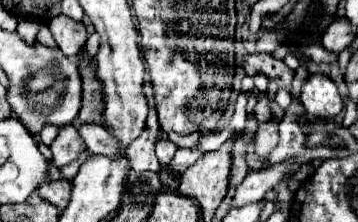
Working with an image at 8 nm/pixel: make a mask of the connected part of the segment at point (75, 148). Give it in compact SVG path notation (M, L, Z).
M68 125L68 127L62 127L56 135L56 139L52 141L50 145L50 151L52 151L52 159L50 163L58 169L62 169L64 165L72 163L82 151L86 149L84 141L80 139L80 133L76 127Z

